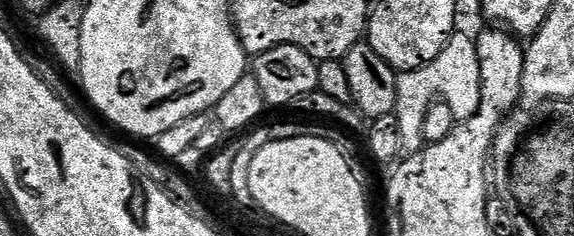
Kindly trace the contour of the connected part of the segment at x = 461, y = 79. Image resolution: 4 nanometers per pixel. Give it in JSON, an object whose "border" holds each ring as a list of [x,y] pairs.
{"border":[[[462,29],[450,37],[444,51],[432,63],[398,76],[394,114],[400,126],[403,158],[411,157],[422,149],[424,116],[427,115],[428,107],[439,99],[452,111],[455,122],[467,121],[480,107],[480,61],[475,38],[462,32]]]}

